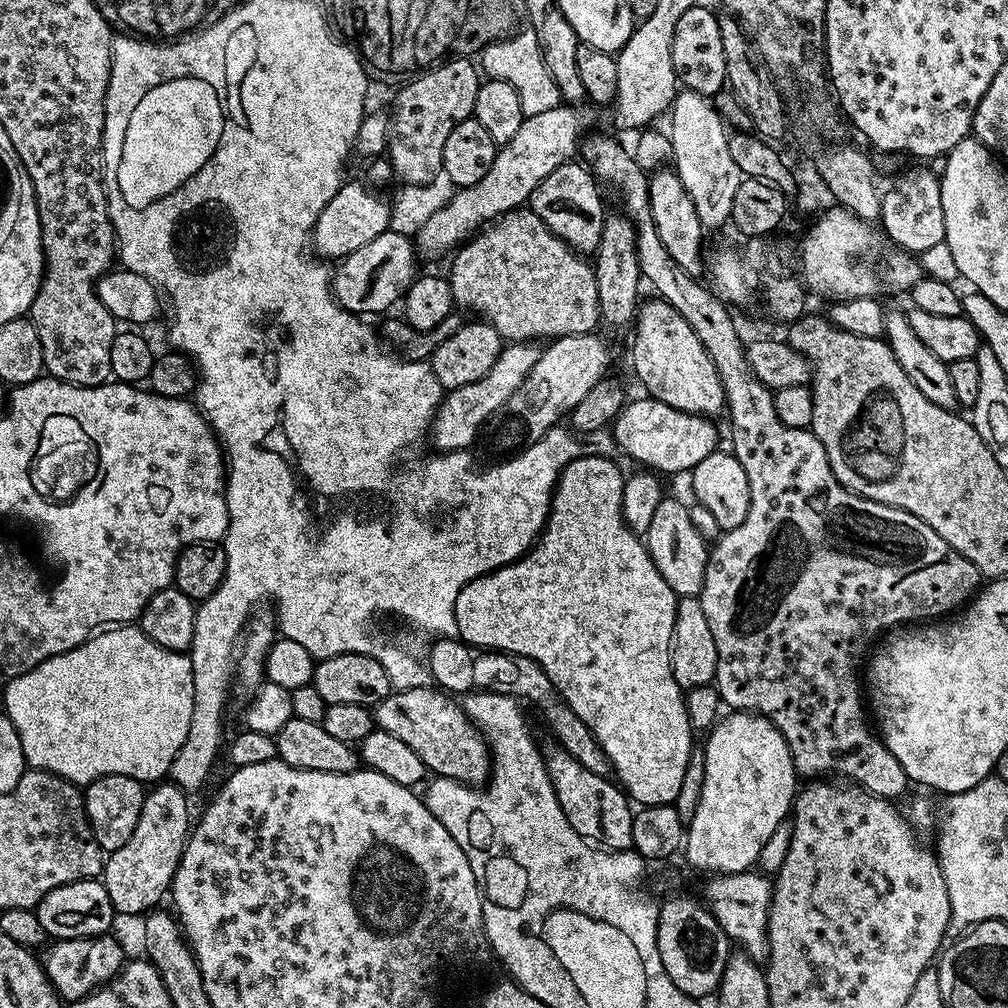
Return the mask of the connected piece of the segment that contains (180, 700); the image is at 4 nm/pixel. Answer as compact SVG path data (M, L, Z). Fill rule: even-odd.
M109 626L97 631L77 648L46 658L46 662L34 666L34 670L11 677L7 683L4 688L2 712L10 718L10 722L14 722L14 730L18 730L25 765L32 770L52 772L77 786L87 786L103 776L129 776L141 782L163 781L172 771L174 754L178 754L178 750L182 750L182 742L186 742L186 734L190 731L190 718L194 714L194 670L191 655L171 652L158 646L158 642L149 638L139 626Z

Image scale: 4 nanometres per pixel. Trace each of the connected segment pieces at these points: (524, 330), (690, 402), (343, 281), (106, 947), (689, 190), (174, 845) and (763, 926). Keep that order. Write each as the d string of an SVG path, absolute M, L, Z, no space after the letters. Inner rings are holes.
M521 206L512 212L507 212L505 216L499 217L491 226L485 227L478 235L469 239L452 258L452 273L447 273L446 279L452 286L453 305L457 309L469 308L470 311L477 312L480 315L477 317L481 321L493 324L498 330L498 334L505 341L541 342L540 340L544 340L543 342L551 342L558 336L577 336L578 334L592 332L595 329L595 324L599 325L601 323L600 307L598 306L598 286L596 285L596 273L593 265L589 261L587 264L584 261L587 259L581 253L575 252L569 244L562 242L562 238L555 236L546 226L546 222L542 222L542 218L538 218L538 214L532 212L531 207Z
M659 298L645 299L639 305L638 315L634 321L636 337L632 340L632 368L638 379L653 400L666 402L683 412L698 414L709 418L723 413L726 408L724 387L710 362L710 354L698 342L698 334L690 330L690 322Z
M392 231L378 234L366 246L354 250L354 254L344 257L332 272L332 295L348 312L384 312L401 303L417 275L417 249L409 237Z
M112 934L83 936L73 940L57 940L47 945L48 953L42 956L42 965L61 1001L86 998L118 975L126 963L126 955L123 946L114 937Z
M684 90L672 101L671 116L670 160L682 186L686 186L686 194L690 194L690 202L694 202L694 210L698 210L698 218L708 230L727 225L732 218L734 194L738 194L742 173L730 154L729 133L724 132L726 124L717 105L707 96Z
M160 782L156 788L145 795L142 802L142 814L138 818L138 826L134 826L134 834L126 846L111 853L104 861L102 883L106 894L110 894L110 902L121 917L147 914L157 907L160 899L169 895L172 887L172 879L180 865L180 855L184 852L190 835L190 820L188 824L188 800L189 797L179 786L171 782Z
M749 870L746 872L725 872L712 874L704 884L703 903L712 917L722 926L729 941L737 949L746 953L757 962L768 958L768 911L772 901L773 881L764 872Z

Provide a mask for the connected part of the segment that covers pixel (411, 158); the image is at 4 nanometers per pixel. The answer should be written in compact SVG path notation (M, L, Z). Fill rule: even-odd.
M468 58L449 59L405 83L408 85L396 96L396 109L391 109L390 112L390 139L386 149L392 162L393 172L400 180L402 178L401 181L405 185L426 184L435 178L440 169L443 169L446 138L450 138L450 130L454 130L458 122L472 116L474 98L478 94L481 83L482 76L477 65Z

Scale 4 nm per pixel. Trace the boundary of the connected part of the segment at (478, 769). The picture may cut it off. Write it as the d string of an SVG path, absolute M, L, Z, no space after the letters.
M436 686L393 690L383 702L375 705L374 724L379 731L394 734L394 738L406 742L406 746L422 758L429 773L436 772L432 774L469 786L483 785L492 771L488 741L463 707L452 700L455 699L449 693Z

